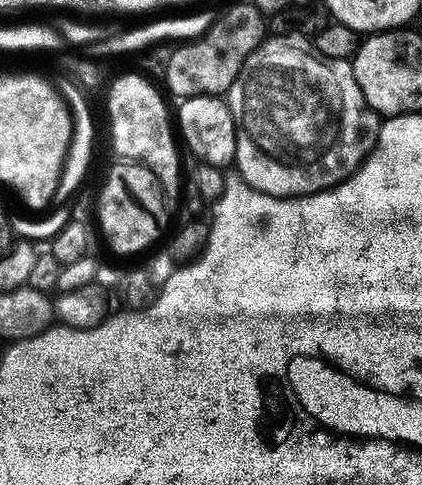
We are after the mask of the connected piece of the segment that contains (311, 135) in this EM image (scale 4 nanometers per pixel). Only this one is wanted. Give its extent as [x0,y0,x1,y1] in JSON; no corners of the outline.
[229,37,380,199]

